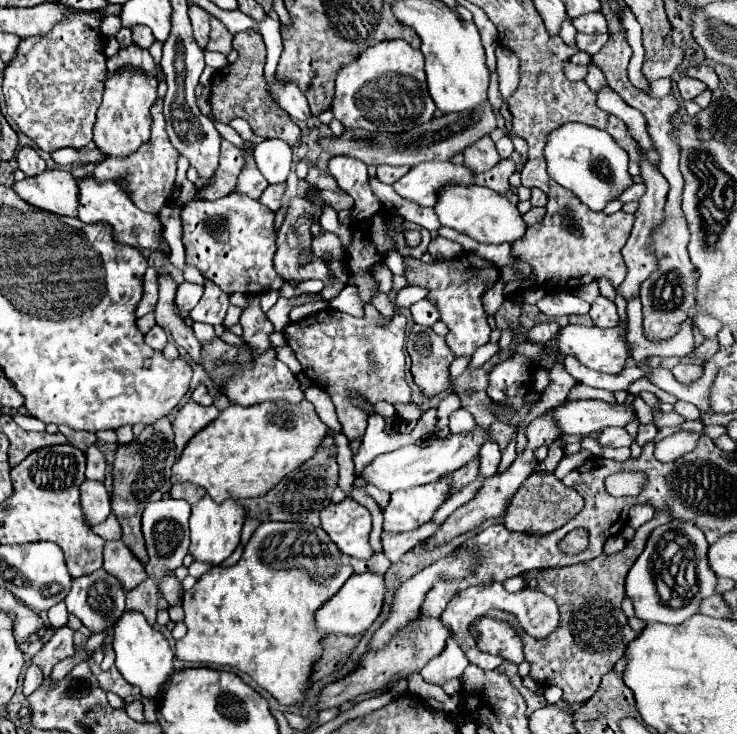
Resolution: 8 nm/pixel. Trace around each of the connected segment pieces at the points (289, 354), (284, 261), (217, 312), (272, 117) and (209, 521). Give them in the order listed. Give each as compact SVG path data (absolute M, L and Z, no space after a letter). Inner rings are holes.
M289 346L279 348L279 350L277 350L277 358L283 360L283 362L291 368L293 374L301 374L301 364L299 364L299 360L295 358L295 354L293 354L293 350L291 350Z
M317 190L313 194L313 200L309 200L307 196L297 196L289 202L289 210L285 214L285 220L283 220L283 226L277 230L277 252L275 252L275 258L273 258L273 266L275 266L275 272L285 280L285 282L301 282L301 280L321 280L325 276L323 282L327 282L327 264L317 258L311 250L311 226L319 222L319 216L321 216L321 206L323 202L327 202L333 210L343 210L343 208L353 208L353 200L349 194L345 196L339 196L335 192L329 192L329 190ZM303 250L309 250L309 262L301 264L301 252Z
M205 280L203 298L189 312L189 316L191 316L191 320L217 326L217 324L223 324L227 308L229 308L229 296L217 284L211 284L209 280Z
M245 30L233 36L233 48L239 52L239 58L233 64L223 66L211 78L211 114L215 122L229 124L233 118L243 118L249 122L255 136L261 138L281 138L291 148L299 146L301 142L301 128L283 112L267 92L267 80L263 76L265 66L265 44L257 30Z
M205 496L197 504L193 504L191 518L189 518L189 526L191 526L189 554L193 556L193 560L209 562L215 566L215 564L221 564L225 558L229 558L231 552L239 544L243 520L245 520L245 510L235 500L225 500L225 502L217 504L209 496Z

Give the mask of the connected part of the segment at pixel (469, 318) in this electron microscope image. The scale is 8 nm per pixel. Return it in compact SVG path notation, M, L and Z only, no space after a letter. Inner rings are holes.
M469 250L463 256L457 258L441 258L431 264L423 264L421 260L407 256L403 258L405 264L405 278L409 286L423 286L429 290L427 300L439 308L441 322L449 328L449 334L445 336L447 346L455 356L471 356L479 346L489 342L489 324L487 324L487 312L483 308L483 296L487 290L495 286L499 280L499 268L479 256L477 252Z

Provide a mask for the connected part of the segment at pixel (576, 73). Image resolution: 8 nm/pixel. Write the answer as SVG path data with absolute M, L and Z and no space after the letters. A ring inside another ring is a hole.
M569 60L563 62L563 70L565 70L565 76L569 80L583 80L585 78L585 72L587 68L585 66L577 66L577 64L571 64Z

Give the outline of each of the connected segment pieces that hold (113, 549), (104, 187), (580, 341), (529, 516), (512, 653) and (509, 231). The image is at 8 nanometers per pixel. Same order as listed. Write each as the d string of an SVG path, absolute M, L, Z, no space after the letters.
M121 540L105 542L103 568L109 574L117 576L123 582L125 590L135 588L139 582L143 582L147 578L147 572L143 568L143 564L139 562L139 558L135 558L133 552Z
M87 174L83 178L77 178L77 188L79 188L79 208L77 216L87 222L103 222L113 226L113 236L121 244L129 244L135 248L147 248L147 250L159 250L159 238L161 238L161 222L157 216L151 216L149 212L139 212L131 198L121 192L121 188L115 182L105 180L99 184L93 174Z
M567 324L567 326L561 326L561 330L555 338L555 346L557 346L559 354L575 356L587 368L601 370L607 374L619 374L625 368L625 360L627 360L627 346L621 336L623 336L623 330L619 330L619 328L605 330L605 328L597 328L597 326Z
M533 472L515 492L513 500L507 506L505 522L509 530L527 532L527 534L545 534L561 528L569 522L577 512L583 510L583 496L579 496L573 488L561 484L553 472Z
M479 618L473 622L473 640L481 652L497 654L503 660L509 660L513 664L523 662L523 650L521 640L515 636L511 626L505 622L493 620L493 618Z
M447 184L437 194L435 212L443 226L449 226L477 242L487 244L501 244L501 242L515 242L525 234L527 224L519 216L517 206L513 206L505 196L493 192L491 188L483 188L477 184L463 186L463 184Z

